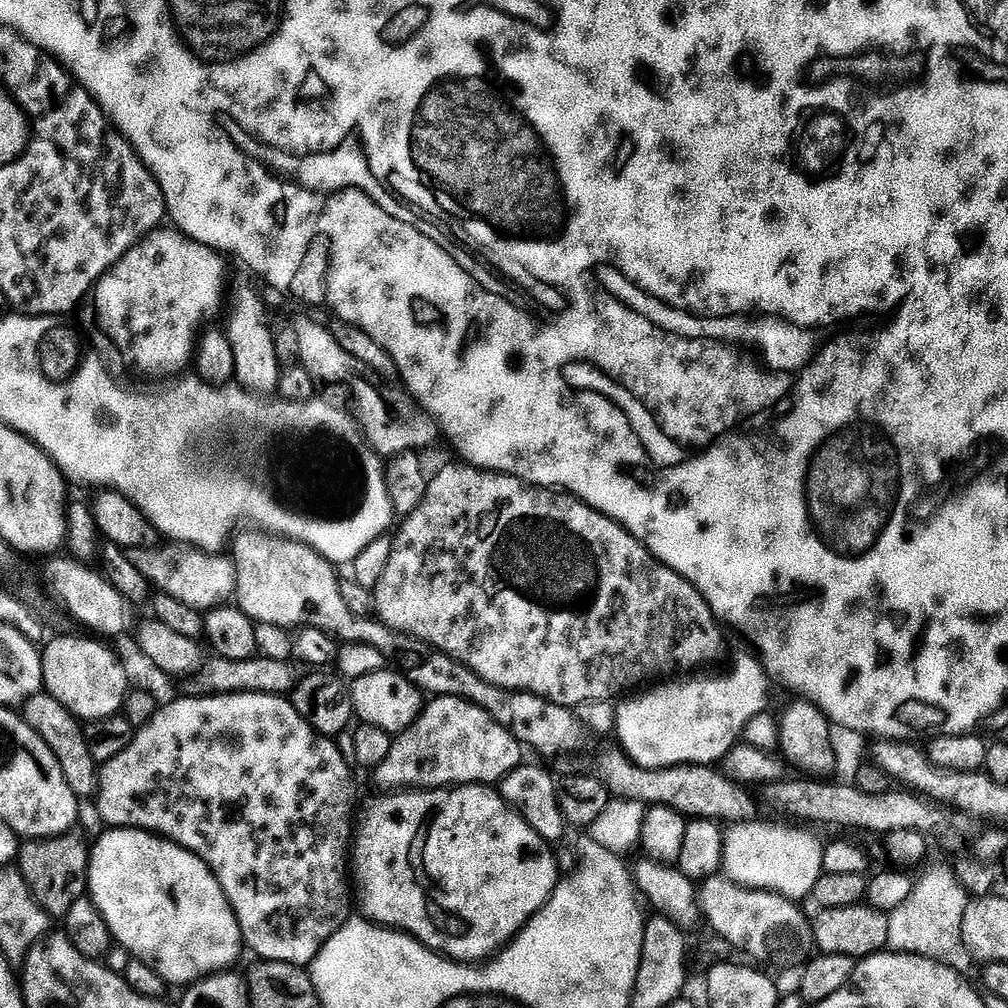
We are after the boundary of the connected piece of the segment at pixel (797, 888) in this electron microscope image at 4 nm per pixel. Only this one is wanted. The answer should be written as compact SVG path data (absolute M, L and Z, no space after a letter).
M760 823L732 824L727 829L722 868L728 879L746 888L777 893L793 902L811 897L818 878L825 873L821 841L796 828Z

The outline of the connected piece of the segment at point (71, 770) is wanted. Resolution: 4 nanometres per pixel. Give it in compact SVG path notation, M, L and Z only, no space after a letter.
M45 691L23 705L22 715L24 721L44 739L46 746L50 746L54 758L58 758L58 766L62 766L62 774L73 794L77 798L95 797L98 792L98 765L96 759L90 754L85 725L77 720L70 710L66 710L62 702L58 702Z

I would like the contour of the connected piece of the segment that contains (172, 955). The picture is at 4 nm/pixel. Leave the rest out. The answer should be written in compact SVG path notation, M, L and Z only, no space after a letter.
M112 828L104 830L100 836L100 841L93 843L90 848L90 859L88 862L88 892L90 899L98 906L98 910L106 918L106 922L112 931L113 941L117 945L121 944L126 951L135 959L146 962L146 966L150 966L160 977L169 985L184 984L183 986L191 986L197 980L209 975L215 974L221 970L228 970L233 967L232 964L236 960L236 955L242 949L242 937L240 934L240 923L236 921L236 916L229 906L227 898L224 897L222 886L214 878L214 874L206 865L195 856L192 852L188 852L180 845L172 843L171 840L163 839L153 833L146 832L142 828Z

